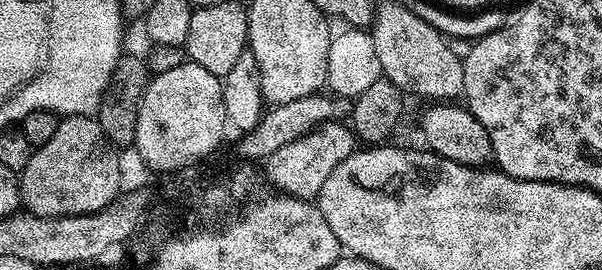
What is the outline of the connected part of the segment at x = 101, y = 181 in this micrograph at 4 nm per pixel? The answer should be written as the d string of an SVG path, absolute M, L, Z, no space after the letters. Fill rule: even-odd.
M92 115L61 118L54 137L31 152L20 176L20 202L33 215L47 219L61 215L92 215L102 211L121 194L120 159Z

